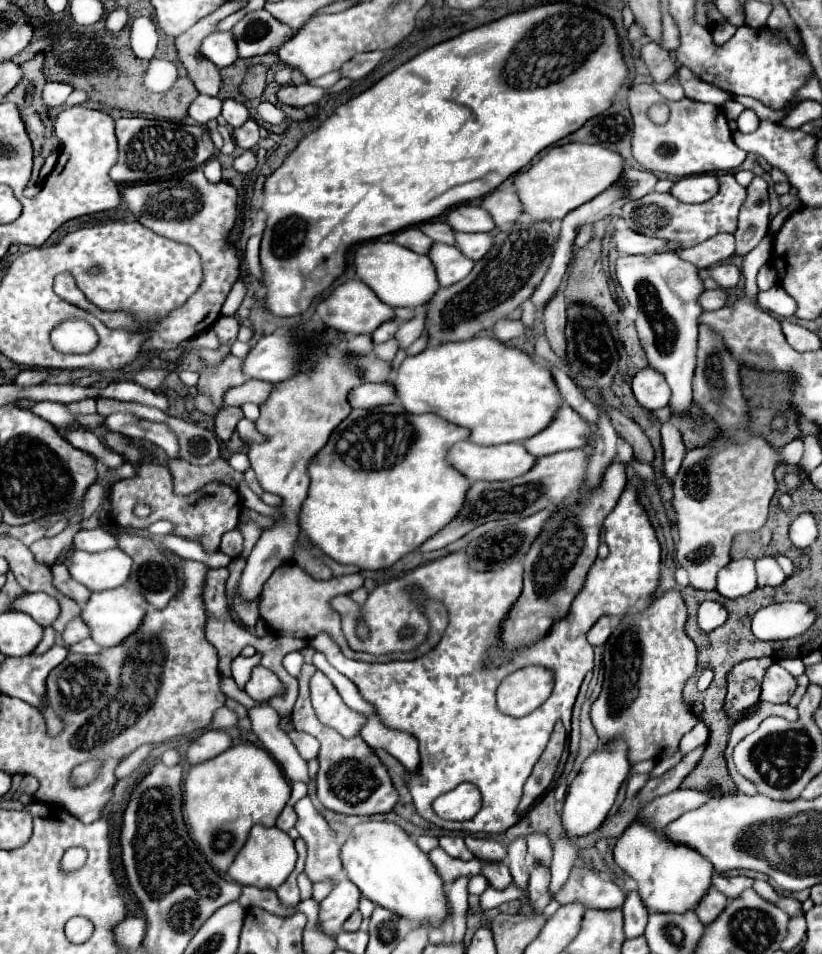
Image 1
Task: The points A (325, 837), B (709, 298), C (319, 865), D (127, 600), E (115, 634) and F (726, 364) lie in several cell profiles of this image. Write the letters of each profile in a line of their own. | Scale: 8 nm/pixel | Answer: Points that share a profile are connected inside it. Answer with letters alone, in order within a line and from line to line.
A C
B
D E
F

